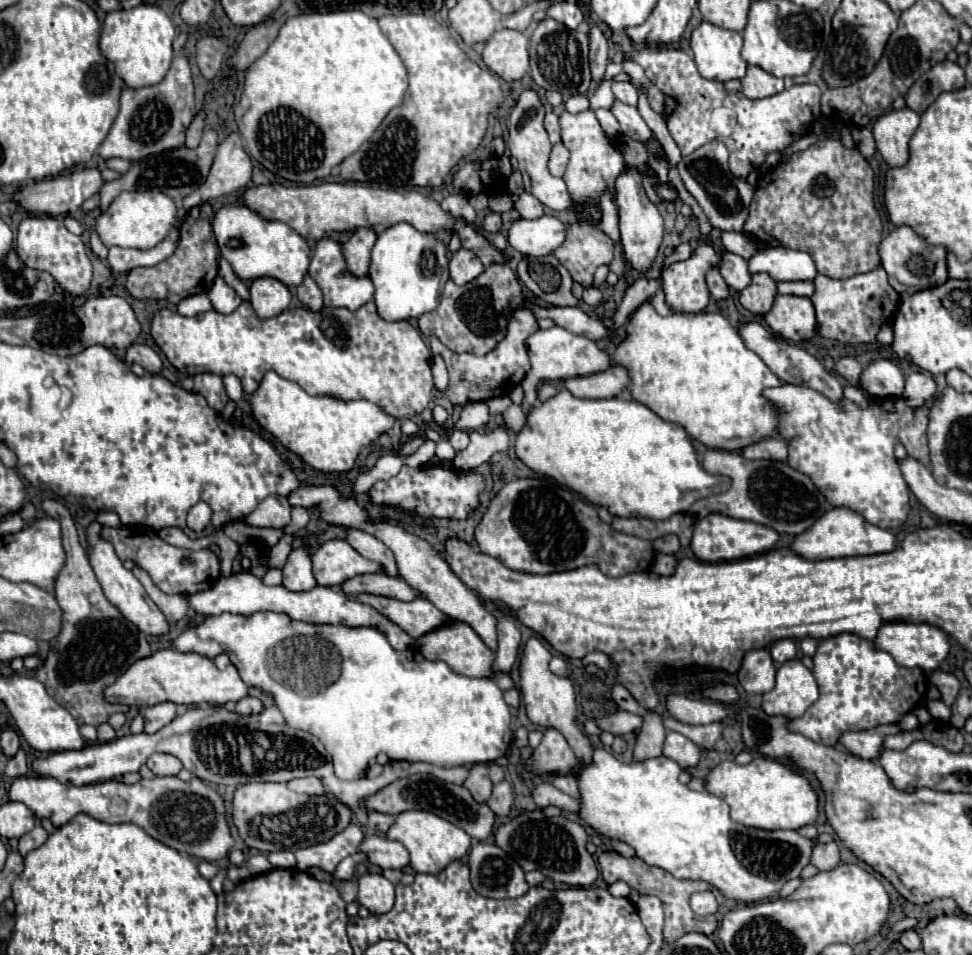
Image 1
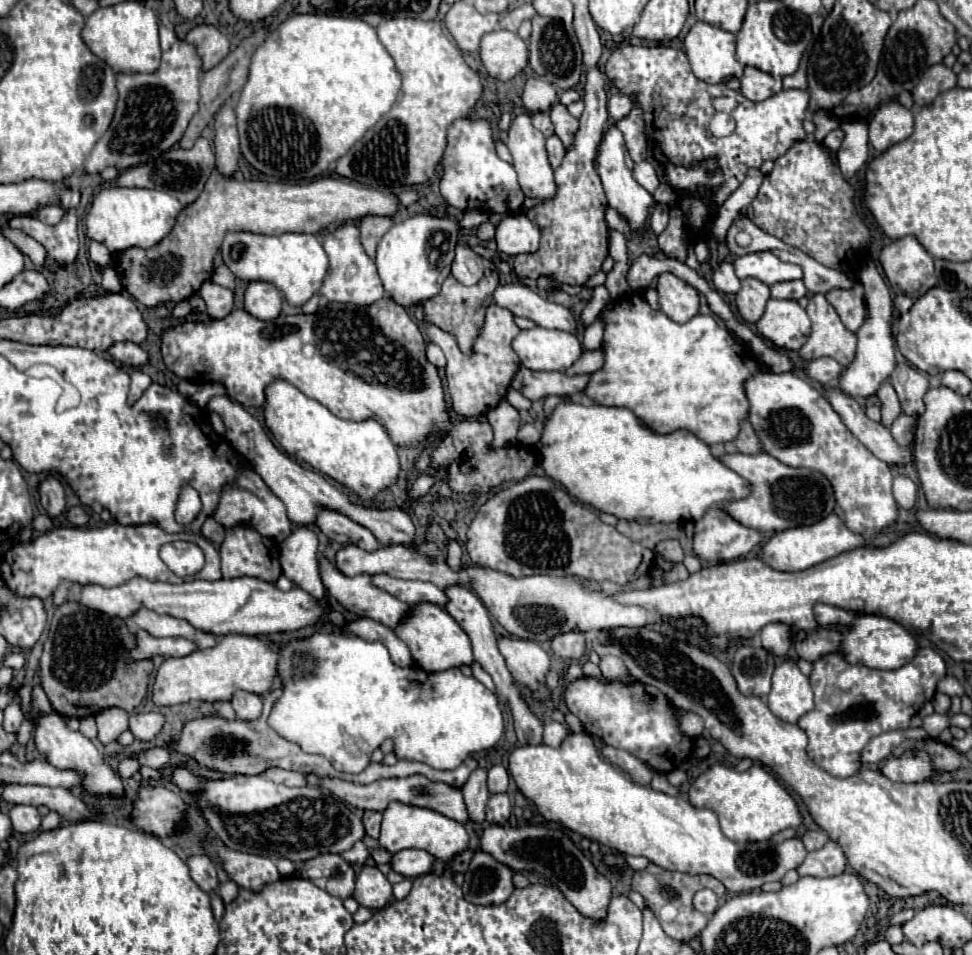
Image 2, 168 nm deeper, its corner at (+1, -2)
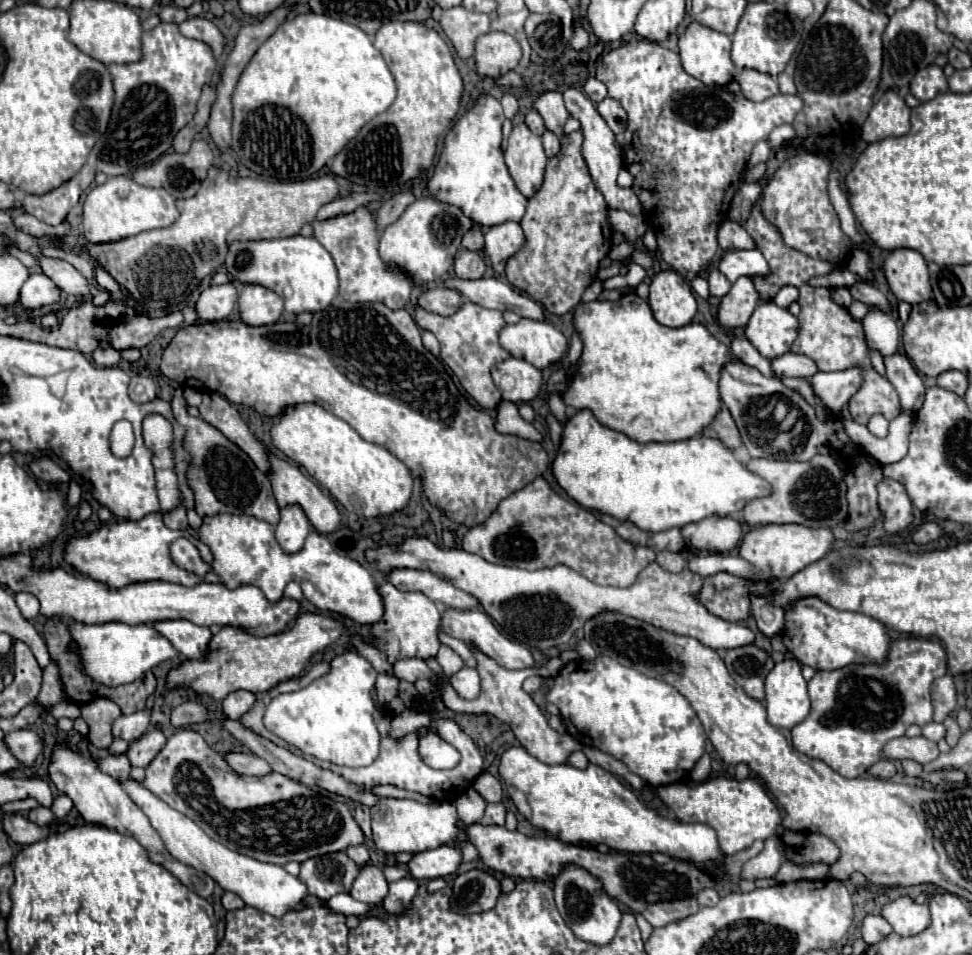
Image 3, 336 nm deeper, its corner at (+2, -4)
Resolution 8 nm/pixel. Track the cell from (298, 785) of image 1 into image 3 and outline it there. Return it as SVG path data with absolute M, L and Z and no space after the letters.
M225 752L223 754L231 770L237 774L269 774L269 764L251 752Z

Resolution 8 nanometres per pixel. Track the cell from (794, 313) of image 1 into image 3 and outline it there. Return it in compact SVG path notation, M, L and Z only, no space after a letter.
M761 302L761 304L757 304L755 312L751 314L743 336L757 348L757 352L761 356L765 356L767 360L773 360L781 354L787 354L789 346L797 338L797 318L793 314L789 314L789 310L779 308L775 302Z

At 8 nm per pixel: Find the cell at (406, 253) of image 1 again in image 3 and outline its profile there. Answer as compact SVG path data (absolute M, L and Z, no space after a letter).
M419 198L405 208L405 212L389 224L381 234L379 252L385 262L397 264L413 274L415 284L423 286L431 280L441 280L453 266L453 256L457 252L457 234L459 246L463 234L471 228L471 220L457 208L435 198Z

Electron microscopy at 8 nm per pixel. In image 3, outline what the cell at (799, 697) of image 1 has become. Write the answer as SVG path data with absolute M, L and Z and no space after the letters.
M793 658L775 664L765 678L767 720L779 728L793 728L807 718L811 702L801 664Z

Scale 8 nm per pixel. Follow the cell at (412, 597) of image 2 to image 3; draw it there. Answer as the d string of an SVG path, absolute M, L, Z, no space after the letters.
M397 568L397 570L391 570L387 578L389 582L393 582L393 586L397 586L397 590L423 592L427 598L431 598L433 602L441 606L453 606L457 610L471 610L479 606L479 600L475 596L455 588L453 584L435 576L429 570L411 570L411 568L399 570Z

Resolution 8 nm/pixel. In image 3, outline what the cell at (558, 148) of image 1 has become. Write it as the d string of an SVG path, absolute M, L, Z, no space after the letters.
M547 130L541 138L543 138L543 148L545 148L545 154L547 154L549 158L561 150L561 140L559 140L553 132L549 132L549 130Z

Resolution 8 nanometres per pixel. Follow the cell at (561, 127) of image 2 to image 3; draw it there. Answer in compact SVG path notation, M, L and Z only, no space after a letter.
M541 92L537 96L537 100L533 102L533 108L539 112L539 116L543 118L545 122L545 128L555 132L557 136L563 136L561 130L563 130L563 124L565 120L569 118L567 110L565 110L565 104L563 104L563 96L559 92Z

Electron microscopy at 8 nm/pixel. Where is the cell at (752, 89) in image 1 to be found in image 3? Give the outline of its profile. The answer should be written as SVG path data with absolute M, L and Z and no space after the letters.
M747 68L741 70L737 82L741 86L741 94L753 102L761 102L761 100L767 100L767 98L779 94L777 80L773 80L769 74L757 72L757 70L747 70Z

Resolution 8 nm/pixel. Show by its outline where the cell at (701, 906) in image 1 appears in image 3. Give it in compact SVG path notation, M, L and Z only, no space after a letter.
M705 888L701 890L697 900L699 900L699 906L715 906L719 902L719 894L715 892L715 888Z

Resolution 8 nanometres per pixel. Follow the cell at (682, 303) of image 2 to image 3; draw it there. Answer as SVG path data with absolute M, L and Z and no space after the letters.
M663 270L651 280L649 306L653 318L669 328L689 324L697 312L691 286L675 270Z

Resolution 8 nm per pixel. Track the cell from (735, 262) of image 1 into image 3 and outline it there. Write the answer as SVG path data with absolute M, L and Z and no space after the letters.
M711 270L707 282L709 282L709 294L715 296L715 298L723 298L731 288L729 280L719 270Z

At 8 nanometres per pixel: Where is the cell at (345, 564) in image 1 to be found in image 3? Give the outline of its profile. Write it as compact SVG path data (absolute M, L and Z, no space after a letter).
M409 538L405 540L401 546L393 548L393 546L383 546L377 550L369 550L367 552L367 560L373 562L373 566L381 572L389 572L393 568L415 568L415 570L429 570L433 574L437 574L439 578L445 578L447 582L453 582L453 586L473 594L475 598L479 598L483 610L499 624L499 626L509 626L511 630L503 630L509 638L517 640L517 642L525 642L527 646L539 648L539 650L547 650L551 646L561 646L567 644L571 640L571 636L575 634L575 630L583 628L583 624L605 612L605 610L615 610L621 614L627 614L631 618L643 620L647 624L653 624L657 628L669 630L673 634L683 634L683 636L691 636L695 640L699 640L703 646L709 646L713 650L731 650L731 648L739 648L739 646L747 646L755 642L755 632L749 630L745 624L739 622L727 622L715 614L709 614L709 610L699 602L699 592L703 588L703 578L699 574L693 574L691 570L681 570L679 574L671 574L661 570L661 566L657 566L657 562L649 564L647 568L643 568L635 580L633 586L629 588L615 588L615 586L601 586L595 584L591 580L587 580L585 576L581 576L579 572L567 568L567 566L553 566L553 568L539 568L539 570L521 570L515 566L501 566L501 564L491 564L487 560L483 560L477 554L469 554L461 548L437 548L431 540L427 538Z

